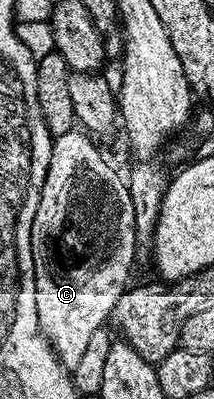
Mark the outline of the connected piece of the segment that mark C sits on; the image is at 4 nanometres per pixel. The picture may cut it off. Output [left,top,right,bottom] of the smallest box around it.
[31,128,137,372]

